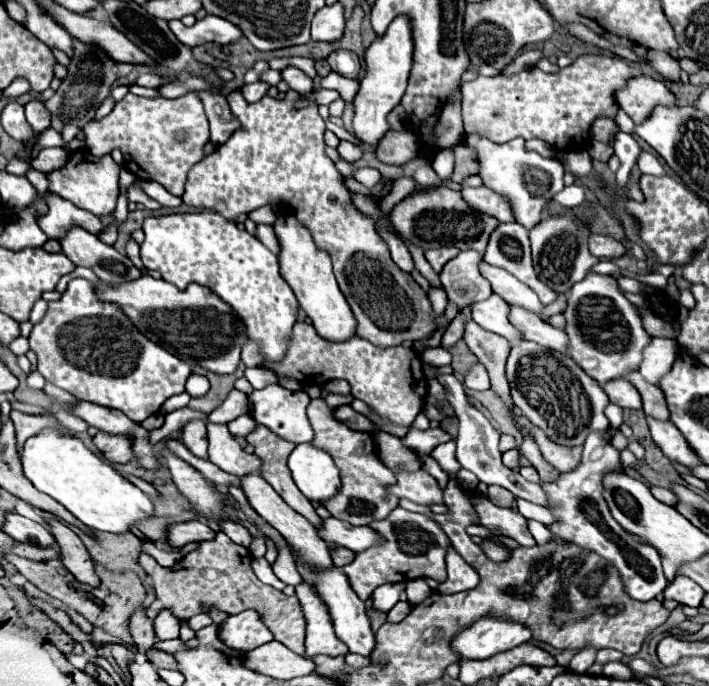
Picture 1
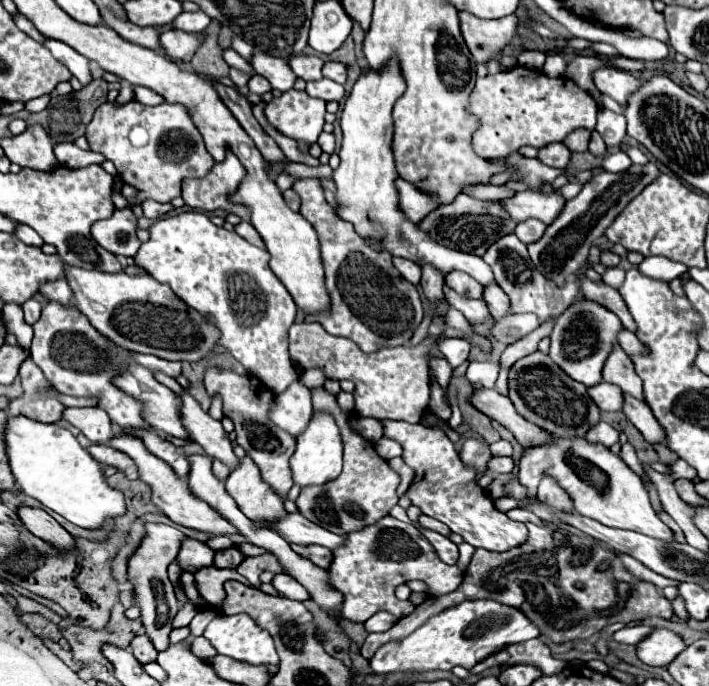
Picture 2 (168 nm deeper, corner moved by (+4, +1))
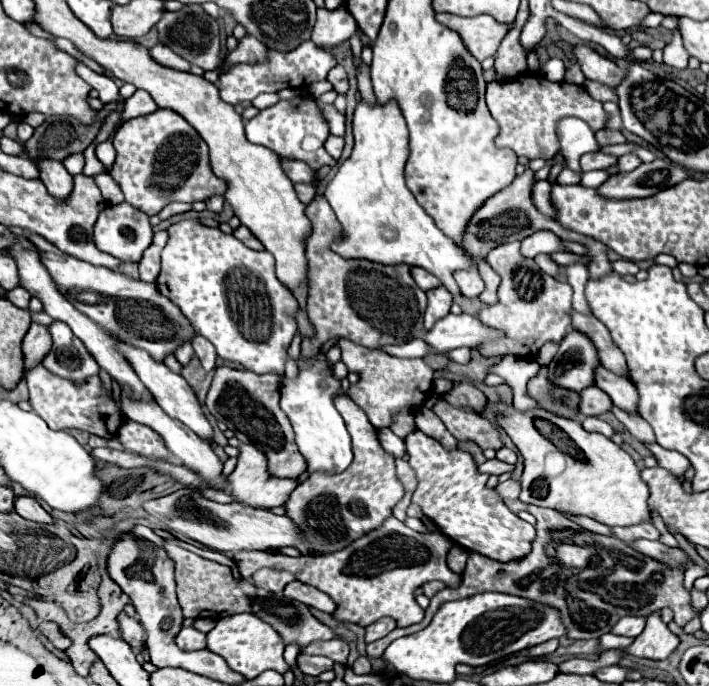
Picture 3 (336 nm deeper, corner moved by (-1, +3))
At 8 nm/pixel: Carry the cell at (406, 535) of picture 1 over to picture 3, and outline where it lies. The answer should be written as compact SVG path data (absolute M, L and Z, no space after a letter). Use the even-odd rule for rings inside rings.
M390 517L378 529L372 529L364 537L352 541L352 545L328 555L288 557L268 551L240 551L234 557L238 571L246 581L250 581L258 569L272 567L284 569L298 581L324 591L336 603L336 611L332 615L338 621L368 627L382 617L392 617L398 627L408 627L424 617L422 607L414 599L414 589L434 579L444 581L448 587L458 587L462 583L462 575L454 573L446 565L446 553L450 547L452 541L442 533L418 533L396 517Z

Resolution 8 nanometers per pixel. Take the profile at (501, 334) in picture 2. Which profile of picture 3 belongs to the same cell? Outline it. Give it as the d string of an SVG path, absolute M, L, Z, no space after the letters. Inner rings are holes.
M450 313L424 335L424 341L432 347L434 353L446 353L456 347L476 347L484 341L494 341L502 337L504 333L500 329L482 325L478 317L466 313Z

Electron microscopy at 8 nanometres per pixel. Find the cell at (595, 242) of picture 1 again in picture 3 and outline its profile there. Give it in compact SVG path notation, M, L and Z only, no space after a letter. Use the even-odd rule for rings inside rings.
M618 259L612 263L612 269L618 273L618 275L636 275L638 273L638 265L628 261L628 259Z

